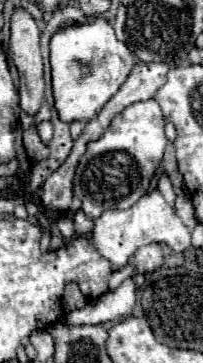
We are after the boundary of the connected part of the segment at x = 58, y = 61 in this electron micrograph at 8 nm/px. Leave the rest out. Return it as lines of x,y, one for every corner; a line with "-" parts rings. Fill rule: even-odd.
95,18
91,24
75,24
57,32
51,38
51,74
59,118
63,122
93,120
103,104
121,88
133,66
135,56
115,38
113,26
103,18

